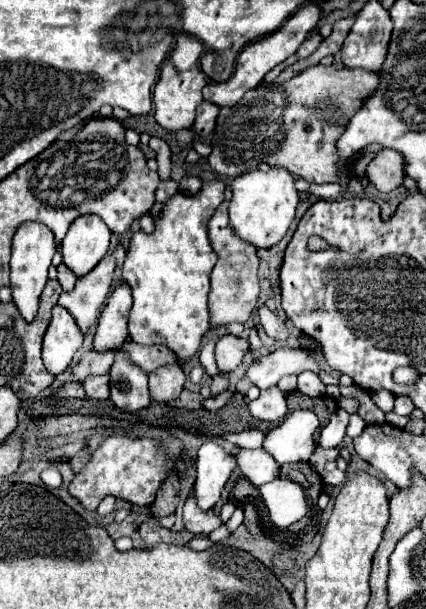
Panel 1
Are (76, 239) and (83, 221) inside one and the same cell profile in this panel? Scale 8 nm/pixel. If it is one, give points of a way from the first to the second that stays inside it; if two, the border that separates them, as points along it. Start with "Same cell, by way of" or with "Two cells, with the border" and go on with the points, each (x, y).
Same cell, by way of (80, 230)

